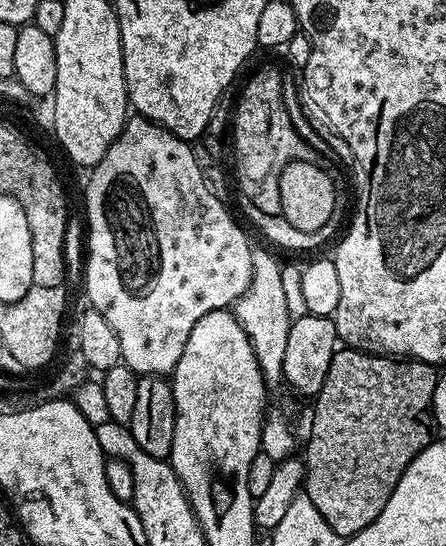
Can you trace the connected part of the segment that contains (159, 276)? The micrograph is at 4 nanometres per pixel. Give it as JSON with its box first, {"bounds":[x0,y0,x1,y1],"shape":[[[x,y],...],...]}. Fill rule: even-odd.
{"bounds":[84,114,253,377],"shape":[[[132,114],[124,123],[116,141],[108,147],[104,157],[91,169],[89,175],[92,177],[88,180],[88,265],[84,268],[84,292],[92,303],[89,304],[91,311],[102,314],[102,318],[110,322],[110,330],[118,334],[121,361],[130,371],[140,376],[167,377],[171,374],[178,366],[178,358],[182,358],[182,350],[186,347],[186,338],[190,338],[190,330],[194,330],[194,322],[198,322],[202,314],[235,305],[251,285],[253,245],[248,245],[247,234],[228,213],[229,205],[219,201],[211,192],[210,186],[203,181],[191,148],[189,141],[178,139],[161,124],[155,124],[139,114]]]}

